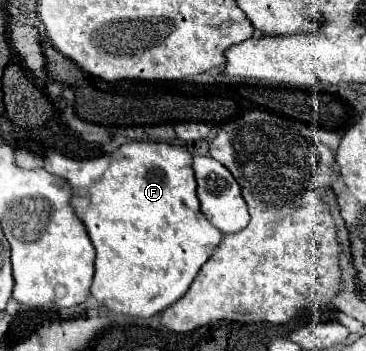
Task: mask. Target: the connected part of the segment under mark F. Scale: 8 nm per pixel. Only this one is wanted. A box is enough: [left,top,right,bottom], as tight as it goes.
[45,141,223,317]

